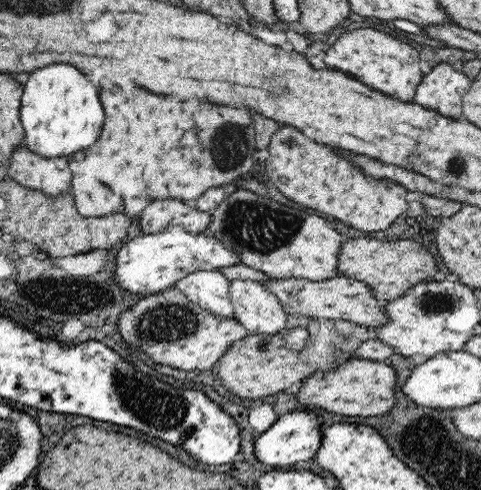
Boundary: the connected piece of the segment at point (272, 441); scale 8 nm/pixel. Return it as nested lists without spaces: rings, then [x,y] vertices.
[[[290,412],[290,414],[278,417],[268,430],[258,436],[256,444],[253,445],[253,454],[266,466],[284,468],[284,466],[314,459],[320,448],[320,442],[322,442],[322,433],[318,416],[308,414],[308,412]]]

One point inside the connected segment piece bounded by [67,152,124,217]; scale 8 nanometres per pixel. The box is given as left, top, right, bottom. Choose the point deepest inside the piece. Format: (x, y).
(93, 199)

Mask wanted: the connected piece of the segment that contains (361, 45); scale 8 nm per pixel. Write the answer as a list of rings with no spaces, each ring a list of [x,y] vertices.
[[[358,28],[340,38],[332,40],[332,46],[326,46],[326,66],[350,74],[352,78],[380,90],[388,96],[394,96],[402,102],[412,102],[417,86],[425,74],[420,69],[420,55],[410,44],[397,40],[394,36],[372,28]]]

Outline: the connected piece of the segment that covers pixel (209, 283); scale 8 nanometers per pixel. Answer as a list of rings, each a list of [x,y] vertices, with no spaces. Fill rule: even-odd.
[[[198,271],[186,275],[175,286],[194,304],[220,319],[236,319],[230,289],[231,280],[220,271]]]

